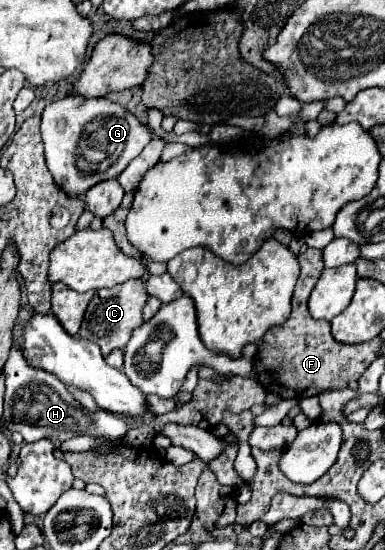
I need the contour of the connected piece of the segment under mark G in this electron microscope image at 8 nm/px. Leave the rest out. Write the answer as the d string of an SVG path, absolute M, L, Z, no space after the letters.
M64 97L48 105L42 113L42 141L46 149L46 165L54 183L66 197L80 197L90 187L116 179L132 159L150 143L150 131L126 107L110 99Z

